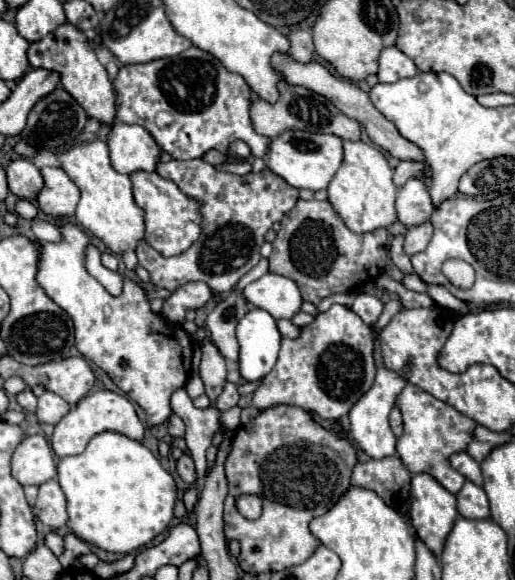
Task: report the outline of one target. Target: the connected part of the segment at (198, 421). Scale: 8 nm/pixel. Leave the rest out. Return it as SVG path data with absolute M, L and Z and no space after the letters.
M177 388L171 394L171 408L185 422L185 442L189 454L195 460L199 478L205 478L207 472L205 450L211 446L211 438L221 430L235 432L239 428L241 408L235 406L225 412L219 412L217 408L199 410L193 406L193 400L187 396L185 388Z

